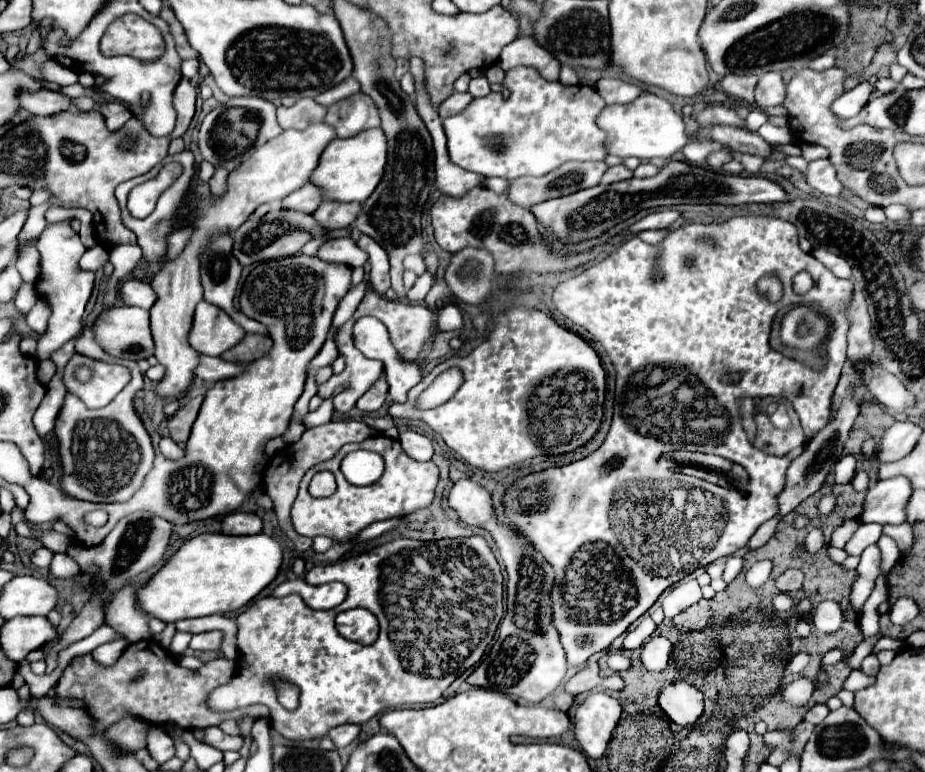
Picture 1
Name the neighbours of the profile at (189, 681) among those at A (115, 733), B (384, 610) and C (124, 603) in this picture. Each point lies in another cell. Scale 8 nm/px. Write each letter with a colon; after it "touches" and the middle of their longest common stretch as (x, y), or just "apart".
A: touches (132, 715)
B: touches (235, 709)
C: touches (140, 640)

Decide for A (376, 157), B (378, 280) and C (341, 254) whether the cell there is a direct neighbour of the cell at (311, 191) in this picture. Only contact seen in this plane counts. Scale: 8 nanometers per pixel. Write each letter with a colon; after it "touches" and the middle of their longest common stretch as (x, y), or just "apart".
A: touches (319, 188)
B: apart
C: apart

